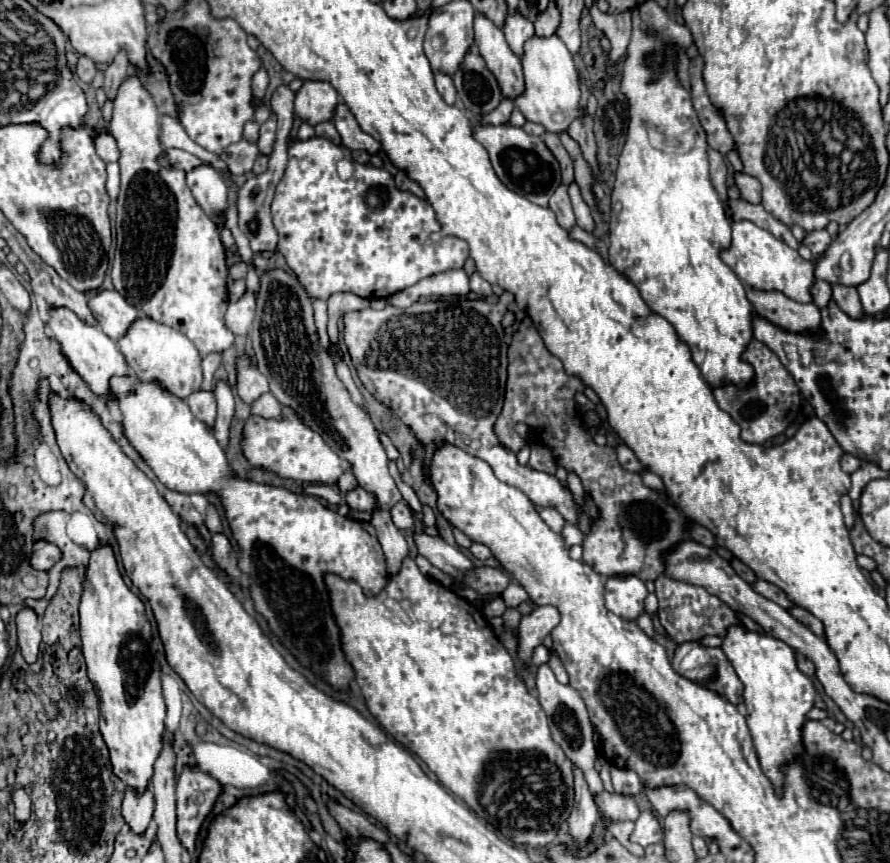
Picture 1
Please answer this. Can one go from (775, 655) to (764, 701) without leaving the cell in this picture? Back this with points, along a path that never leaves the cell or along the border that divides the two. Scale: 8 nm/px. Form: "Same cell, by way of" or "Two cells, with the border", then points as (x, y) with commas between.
Same cell, by way of (761, 686)

